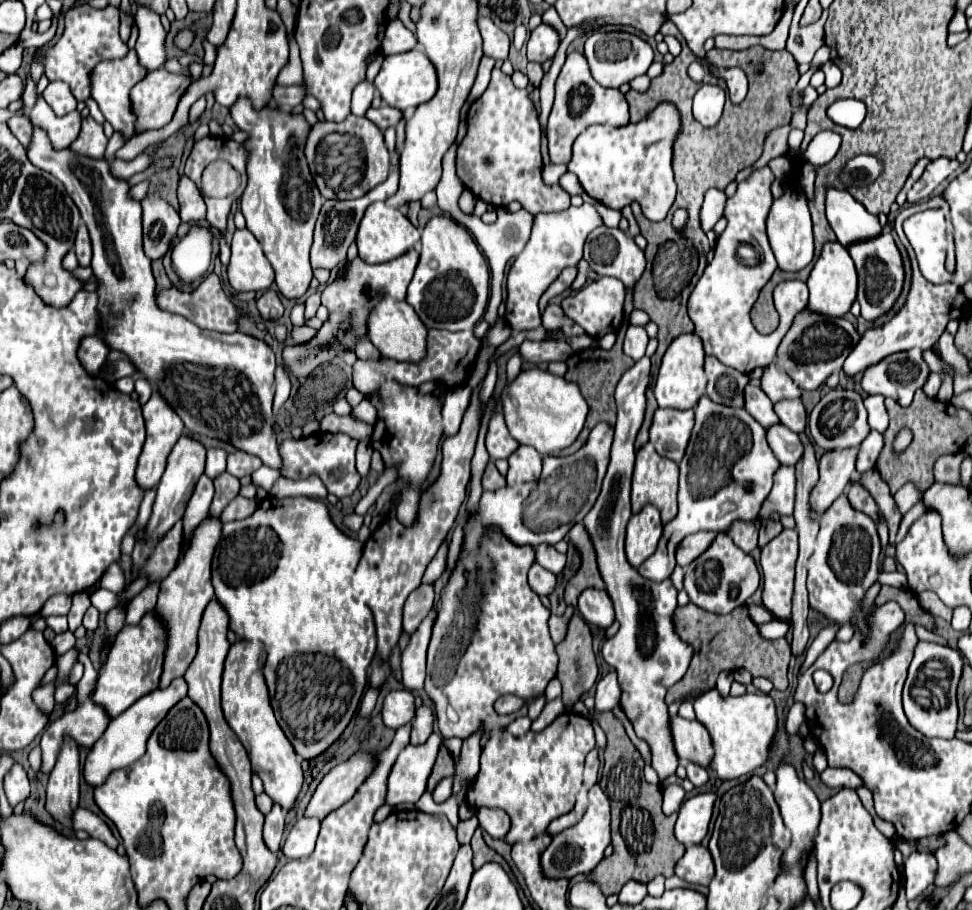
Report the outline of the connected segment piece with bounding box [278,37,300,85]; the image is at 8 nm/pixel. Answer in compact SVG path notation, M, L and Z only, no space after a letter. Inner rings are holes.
M290 37L290 59L286 63L286 67L280 71L278 75L278 83L280 85L294 85L298 83L298 69L300 69L300 51L298 45L294 41L294 37Z

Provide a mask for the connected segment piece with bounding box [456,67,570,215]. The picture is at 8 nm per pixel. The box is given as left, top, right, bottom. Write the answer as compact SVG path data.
M500 67L492 71L492 81L468 111L468 133L456 153L456 169L462 183L478 199L494 207L520 201L530 213L558 213L570 207L570 195L562 187L544 187L538 111L528 89L518 89L512 77Z

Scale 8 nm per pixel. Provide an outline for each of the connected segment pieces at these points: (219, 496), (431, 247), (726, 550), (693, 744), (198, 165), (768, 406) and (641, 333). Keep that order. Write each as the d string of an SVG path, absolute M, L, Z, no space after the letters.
M222 473L220 477L214 479L214 487L216 487L216 495L214 495L210 513L207 515L209 517L218 517L224 511L224 507L234 497L238 497L238 493L240 493L240 481L238 481L238 477L234 477L230 473Z
M436 215L422 229L422 249L406 301L428 329L464 331L484 317L490 299L490 267L470 231L452 217Z
M718 533L708 551L704 551L696 561L692 561L684 573L684 591L690 601L712 613L730 613L744 605L760 585L760 573L754 559L738 549L730 535Z
M672 717L672 737L676 753L682 761L692 761L702 767L710 767L714 757L712 737L700 721L686 721L682 717Z
M206 137L198 143L194 143L188 159L186 159L186 175L200 185L202 179L202 171L206 169L208 163L216 161L216 159L224 159L228 161L242 177L246 175L244 167L246 167L246 157L244 157L244 149L240 149L240 143L228 141L226 137Z
M748 385L748 389L746 389L746 409L766 429L770 429L770 427L774 427L774 425L780 423L780 419L774 413L774 403L770 401L770 397L760 387Z
M629 325L624 338L624 353L634 361L644 357L648 345L648 333L642 326Z

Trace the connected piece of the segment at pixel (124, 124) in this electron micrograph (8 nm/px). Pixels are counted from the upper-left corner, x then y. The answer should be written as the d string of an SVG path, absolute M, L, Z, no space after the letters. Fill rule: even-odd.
M130 49L126 57L122 59L114 59L114 61L102 61L100 65L94 67L94 71L90 73L90 83L92 83L92 99L98 103L102 115L106 117L106 121L112 123L114 131L120 131L126 139L130 139L134 135L134 117L130 111L130 89L146 75L146 67L140 65L136 51Z

